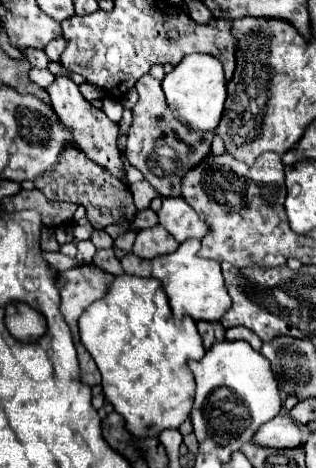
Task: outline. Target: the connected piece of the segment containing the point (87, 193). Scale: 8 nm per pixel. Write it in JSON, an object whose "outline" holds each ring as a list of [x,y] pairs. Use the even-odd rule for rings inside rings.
{"outline":[[[76,147],[66,149],[60,165],[56,169],[50,169],[44,175],[40,175],[34,183],[52,201],[70,201],[76,205],[84,205],[86,217],[94,225],[94,229],[104,229],[106,225],[114,225],[114,223],[128,223],[128,221],[132,223],[138,213],[132,193],[124,185],[124,181],[114,177],[108,169],[100,169],[98,163],[90,161]],[[126,201],[128,201],[128,211],[124,211]]]}

